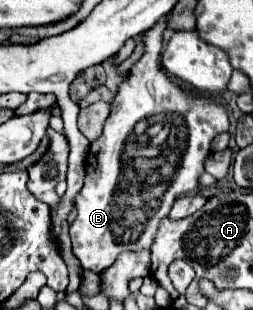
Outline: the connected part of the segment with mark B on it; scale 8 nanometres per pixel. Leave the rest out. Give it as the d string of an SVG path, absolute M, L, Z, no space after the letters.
M165 17L153 25L145 35L145 53L131 67L127 81L119 85L113 101L113 111L97 141L91 143L85 163L85 185L75 197L75 219L69 225L73 253L83 269L101 273L125 251L149 249L155 241L159 223L171 211L177 197L199 189L199 177L205 173L205 159L211 155L211 141L215 135L229 129L227 109L211 99L191 97L181 87L173 85L159 63L161 33L165 31Z

